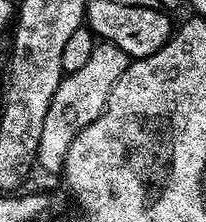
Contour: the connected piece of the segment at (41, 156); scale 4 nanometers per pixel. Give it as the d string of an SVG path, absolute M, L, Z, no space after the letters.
M96 43L90 54L90 59L79 71L65 73L58 83L58 91L54 91L54 99L50 103L50 111L46 111L46 119L42 123L42 139L38 139L36 165L48 173L59 174L64 168L66 151L70 151L70 143L84 128L106 107L106 99L110 99L110 91L114 83L127 71L130 58L121 49L107 43Z

